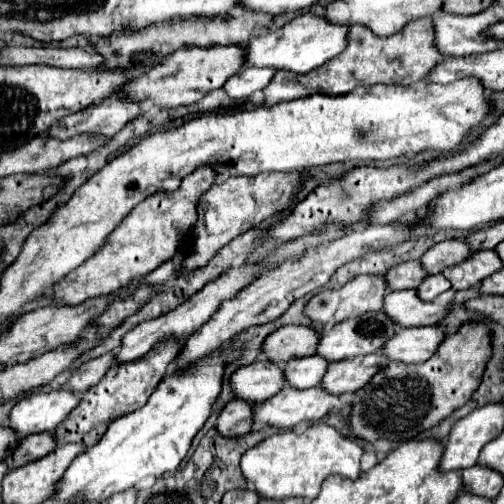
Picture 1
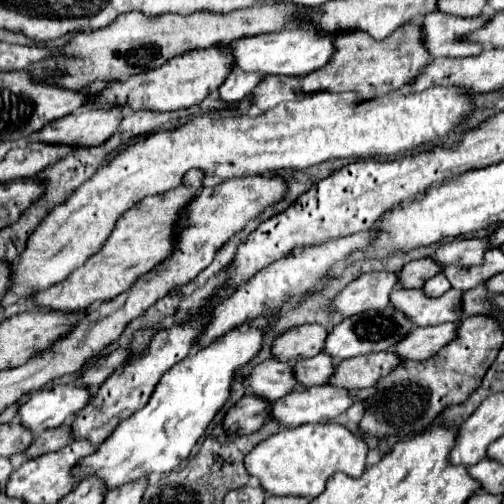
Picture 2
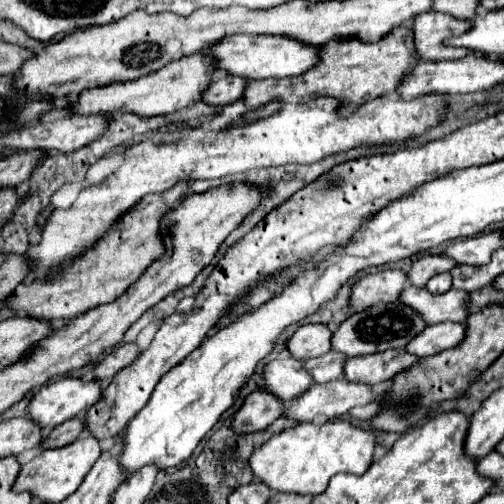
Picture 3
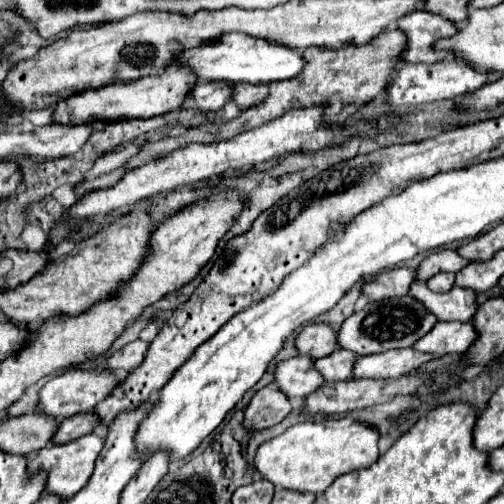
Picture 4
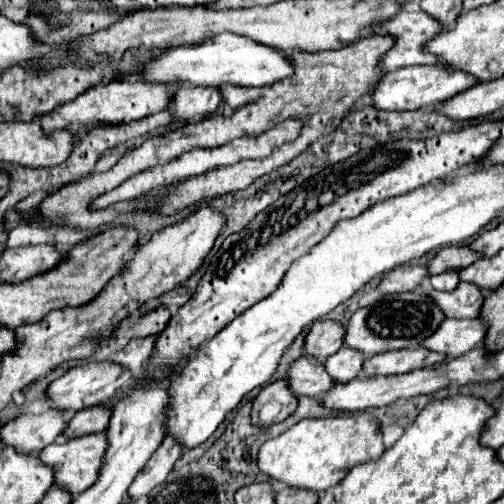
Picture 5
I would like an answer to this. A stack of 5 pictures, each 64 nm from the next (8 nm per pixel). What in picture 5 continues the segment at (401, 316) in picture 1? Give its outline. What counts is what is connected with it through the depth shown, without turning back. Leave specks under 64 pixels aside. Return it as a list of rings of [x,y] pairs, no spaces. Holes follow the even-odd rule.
[[[460,282],[452,292],[430,292],[448,318],[478,318],[484,296],[476,284]]]

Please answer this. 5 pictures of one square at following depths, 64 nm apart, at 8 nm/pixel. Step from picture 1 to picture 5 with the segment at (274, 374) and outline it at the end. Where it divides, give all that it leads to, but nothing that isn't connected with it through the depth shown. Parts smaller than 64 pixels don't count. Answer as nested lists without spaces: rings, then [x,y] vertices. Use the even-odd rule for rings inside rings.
[[[306,354],[298,358],[288,370],[290,390],[296,396],[324,396],[328,388],[332,388],[334,380],[328,376],[324,364],[314,356]]]

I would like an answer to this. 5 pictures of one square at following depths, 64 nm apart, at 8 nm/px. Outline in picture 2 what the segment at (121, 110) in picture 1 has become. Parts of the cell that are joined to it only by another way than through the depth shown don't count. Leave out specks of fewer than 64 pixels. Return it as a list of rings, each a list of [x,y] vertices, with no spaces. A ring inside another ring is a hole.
[[[120,108],[112,110],[80,110],[70,116],[62,116],[52,124],[46,124],[40,132],[34,132],[28,142],[44,142],[58,146],[100,146],[112,136],[122,120]]]

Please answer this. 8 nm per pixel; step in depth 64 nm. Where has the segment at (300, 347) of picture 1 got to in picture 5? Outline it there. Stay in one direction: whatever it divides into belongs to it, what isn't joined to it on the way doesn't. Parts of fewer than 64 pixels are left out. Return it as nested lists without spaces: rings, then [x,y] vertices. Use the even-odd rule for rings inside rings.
[[[318,320],[306,336],[306,352],[314,358],[326,360],[344,344],[344,326],[334,320]]]

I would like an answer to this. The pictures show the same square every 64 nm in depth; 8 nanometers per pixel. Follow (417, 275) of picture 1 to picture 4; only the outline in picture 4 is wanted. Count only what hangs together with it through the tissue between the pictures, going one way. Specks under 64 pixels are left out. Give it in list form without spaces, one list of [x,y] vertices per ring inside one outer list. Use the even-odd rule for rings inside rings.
[[[446,248],[446,250],[440,250],[440,252],[432,252],[418,266],[418,280],[426,282],[428,278],[432,278],[438,272],[458,272],[466,264],[470,264],[470,260],[464,260],[464,256],[460,256],[452,248]]]

